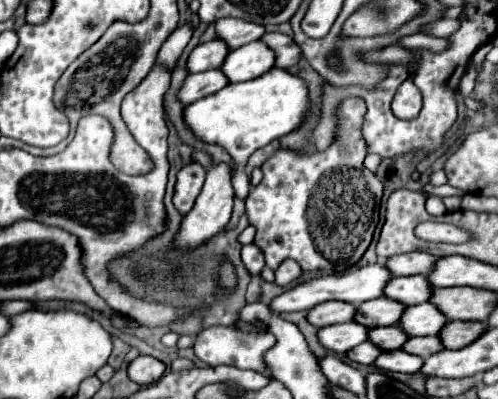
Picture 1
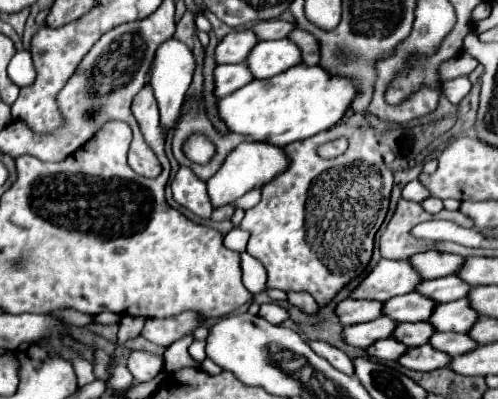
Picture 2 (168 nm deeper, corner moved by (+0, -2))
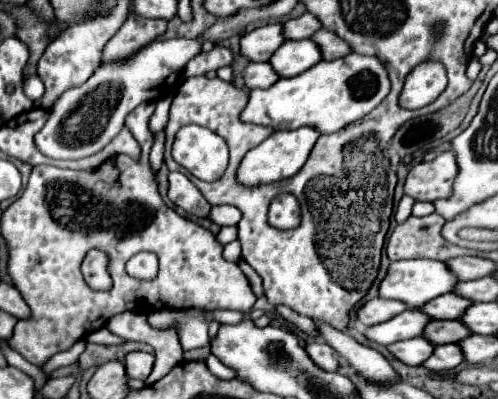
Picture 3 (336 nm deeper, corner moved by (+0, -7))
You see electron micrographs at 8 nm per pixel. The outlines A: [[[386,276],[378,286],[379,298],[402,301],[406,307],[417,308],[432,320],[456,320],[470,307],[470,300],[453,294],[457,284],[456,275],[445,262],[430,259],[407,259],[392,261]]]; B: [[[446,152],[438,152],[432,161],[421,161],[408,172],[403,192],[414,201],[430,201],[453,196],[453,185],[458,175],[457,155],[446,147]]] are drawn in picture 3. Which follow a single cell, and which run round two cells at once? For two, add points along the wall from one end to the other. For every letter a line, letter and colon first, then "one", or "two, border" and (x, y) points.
A: two, border (452, 292), (442, 293), (416, 307)
B: one

